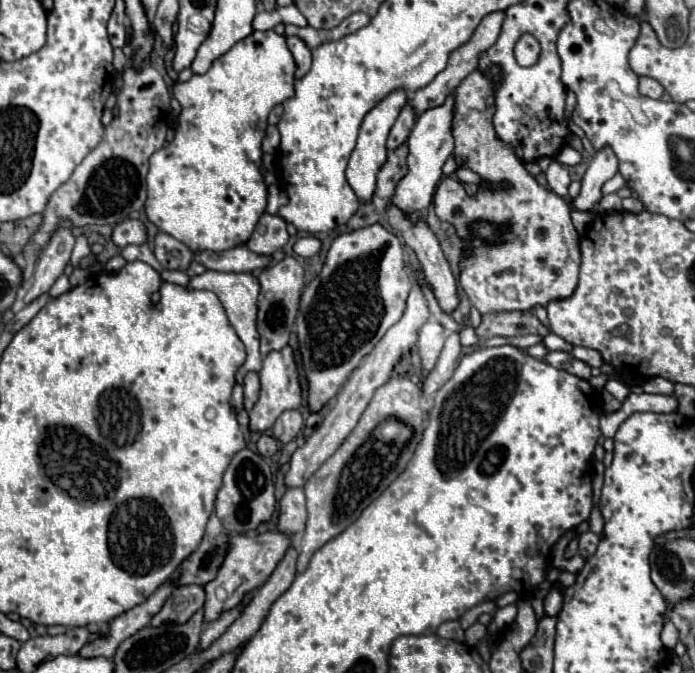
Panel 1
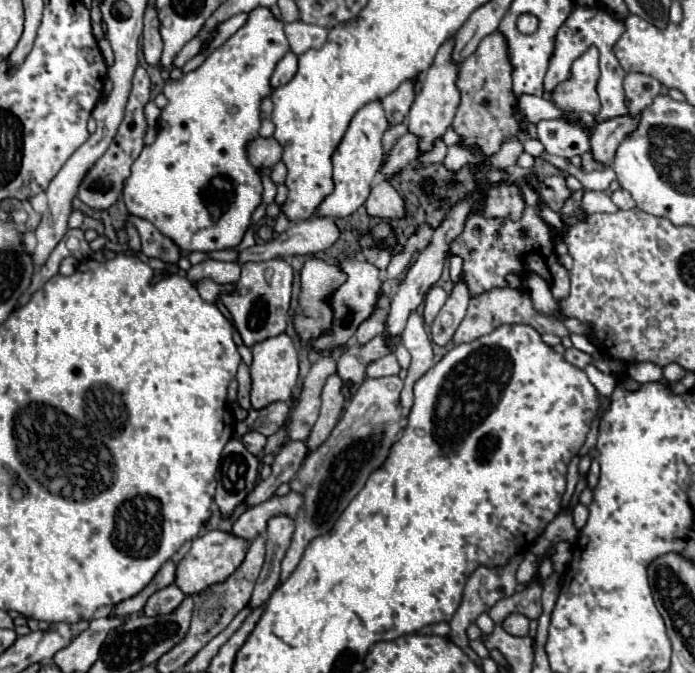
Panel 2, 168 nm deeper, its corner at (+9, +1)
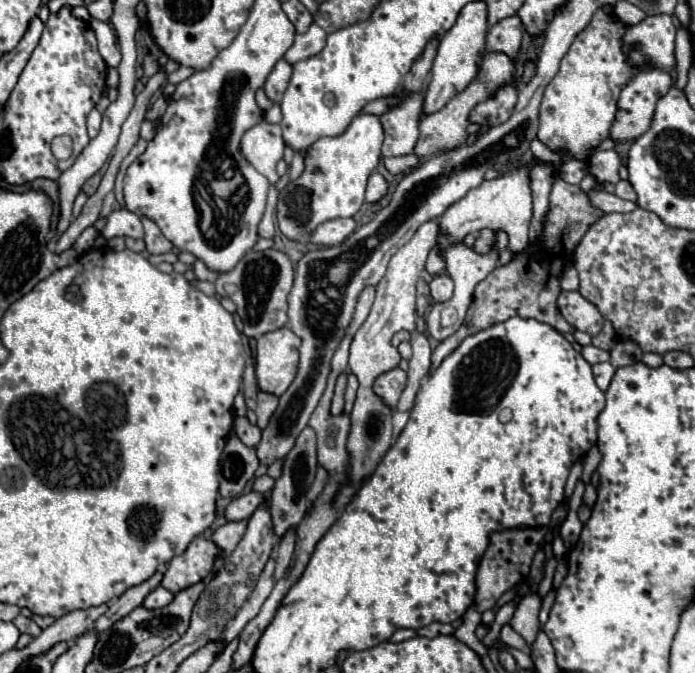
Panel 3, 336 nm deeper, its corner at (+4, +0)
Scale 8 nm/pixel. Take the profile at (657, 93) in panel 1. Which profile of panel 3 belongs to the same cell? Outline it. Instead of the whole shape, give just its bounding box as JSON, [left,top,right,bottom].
[611,69,673,143]

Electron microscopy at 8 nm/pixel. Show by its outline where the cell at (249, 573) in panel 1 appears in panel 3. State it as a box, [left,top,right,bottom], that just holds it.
[161,537,221,593]

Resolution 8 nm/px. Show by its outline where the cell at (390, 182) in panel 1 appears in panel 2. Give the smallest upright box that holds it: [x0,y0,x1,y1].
[382,132,420,176]

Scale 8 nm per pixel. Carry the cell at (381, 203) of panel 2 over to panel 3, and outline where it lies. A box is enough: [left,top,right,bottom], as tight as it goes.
[365,173,389,203]

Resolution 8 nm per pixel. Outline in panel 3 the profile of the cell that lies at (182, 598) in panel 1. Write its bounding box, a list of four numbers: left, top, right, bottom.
[143,587,175,609]

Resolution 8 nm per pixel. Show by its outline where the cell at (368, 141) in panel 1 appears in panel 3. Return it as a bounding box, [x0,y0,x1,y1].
[277,113,383,241]

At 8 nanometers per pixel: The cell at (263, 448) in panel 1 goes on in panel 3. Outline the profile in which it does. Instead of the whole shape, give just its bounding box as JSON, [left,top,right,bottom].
[235,417,261,447]

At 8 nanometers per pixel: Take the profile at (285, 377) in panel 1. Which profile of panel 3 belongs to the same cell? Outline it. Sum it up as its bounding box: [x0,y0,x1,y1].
[255,329,301,397]

